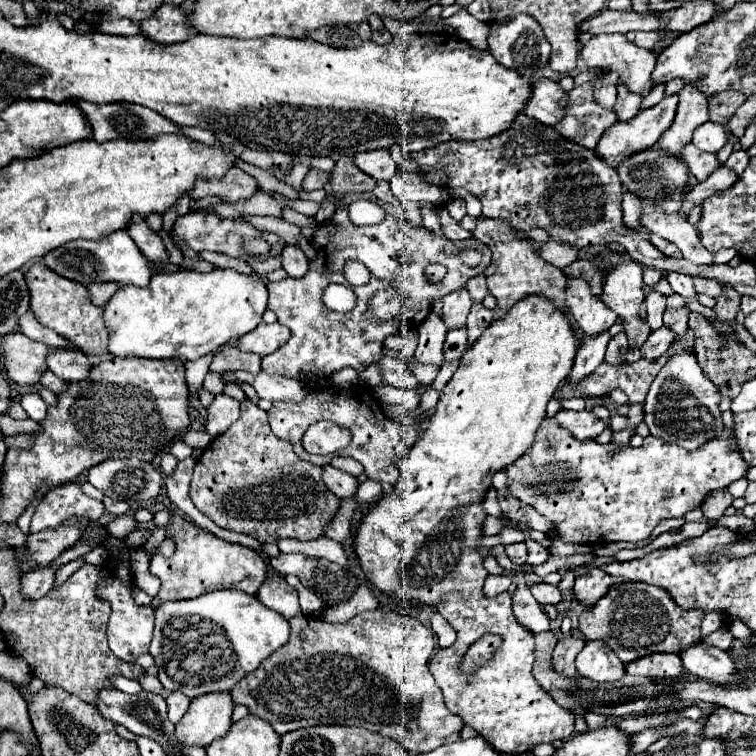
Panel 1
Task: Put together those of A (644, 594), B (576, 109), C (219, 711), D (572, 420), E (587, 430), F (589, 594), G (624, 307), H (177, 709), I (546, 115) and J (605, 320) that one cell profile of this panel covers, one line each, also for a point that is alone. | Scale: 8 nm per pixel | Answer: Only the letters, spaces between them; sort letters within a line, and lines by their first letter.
A
B
C
D E
F
G
H
I
J

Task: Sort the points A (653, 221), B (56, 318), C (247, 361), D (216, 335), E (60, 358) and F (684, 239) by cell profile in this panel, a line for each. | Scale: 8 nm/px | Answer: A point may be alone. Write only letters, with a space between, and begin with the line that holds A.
A F
B
C
D
E

